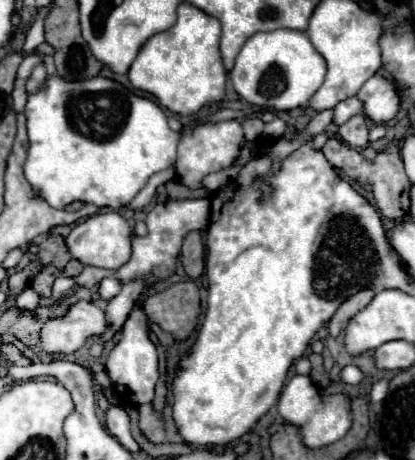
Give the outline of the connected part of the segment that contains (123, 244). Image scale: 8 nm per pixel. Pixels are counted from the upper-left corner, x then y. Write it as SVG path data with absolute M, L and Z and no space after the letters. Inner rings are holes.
M106 210L104 214L94 214L80 222L78 226L72 228L72 232L66 238L66 246L70 254L80 260L86 266L96 266L96 268L108 268L108 270L118 270L122 268L132 254L132 228L126 218L122 218L114 210Z

